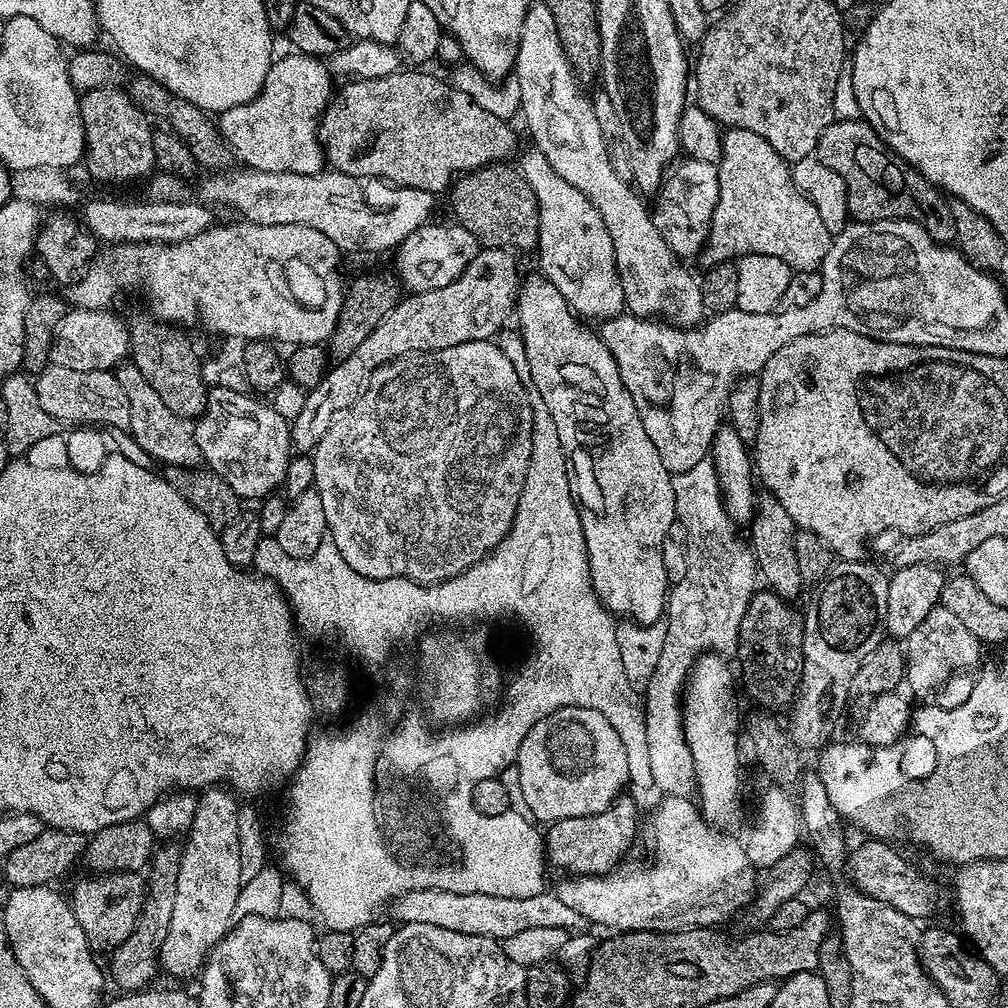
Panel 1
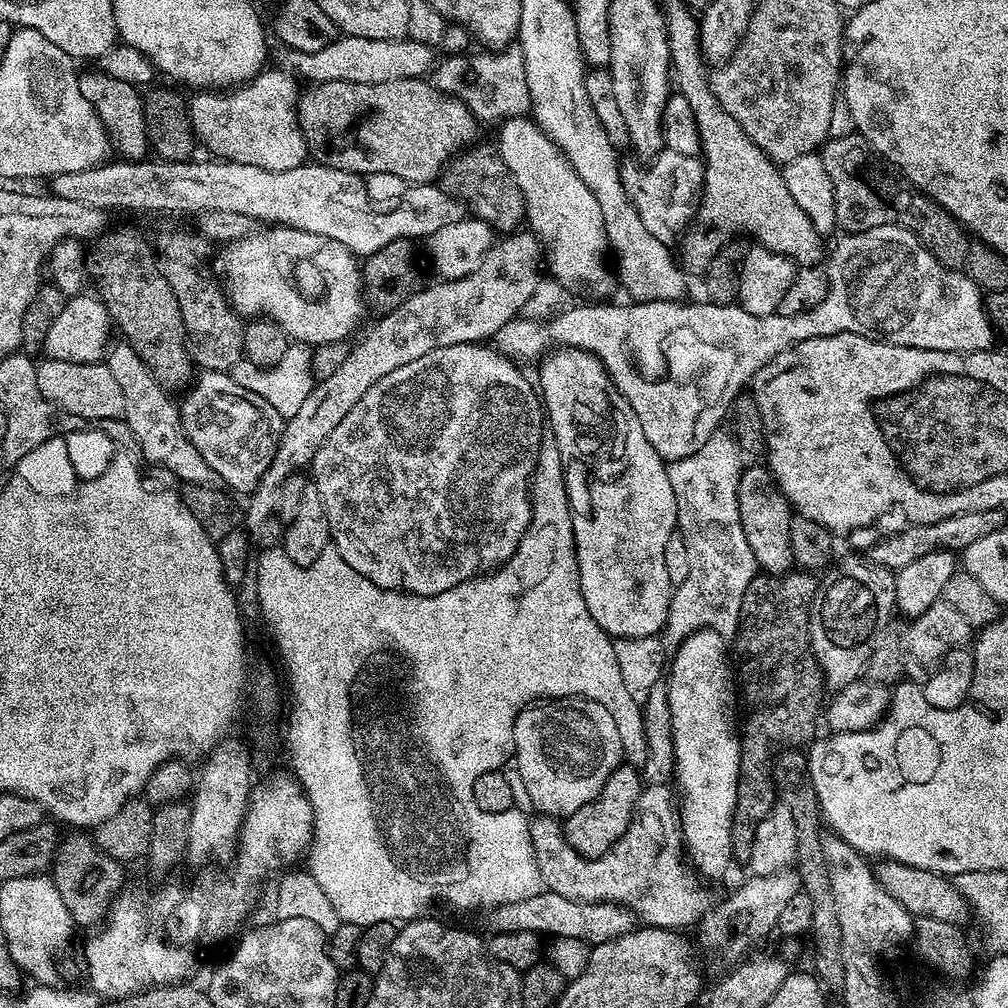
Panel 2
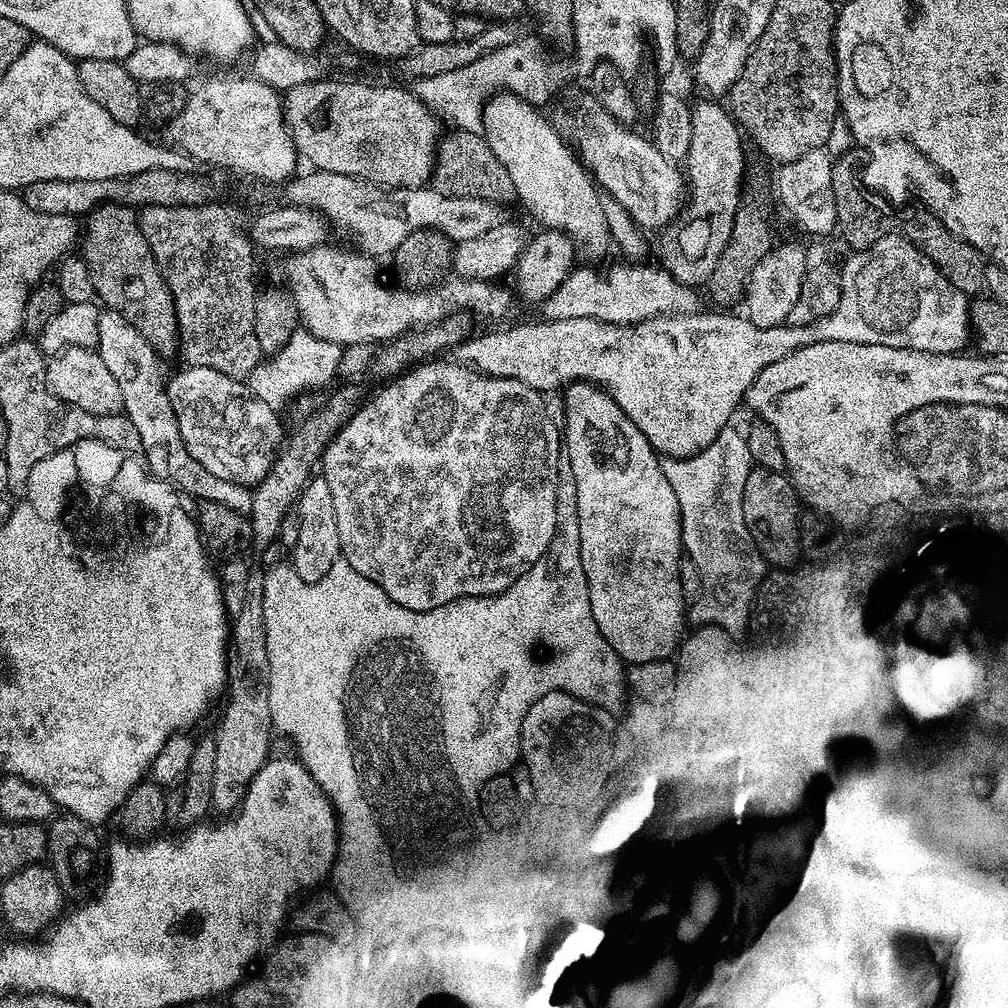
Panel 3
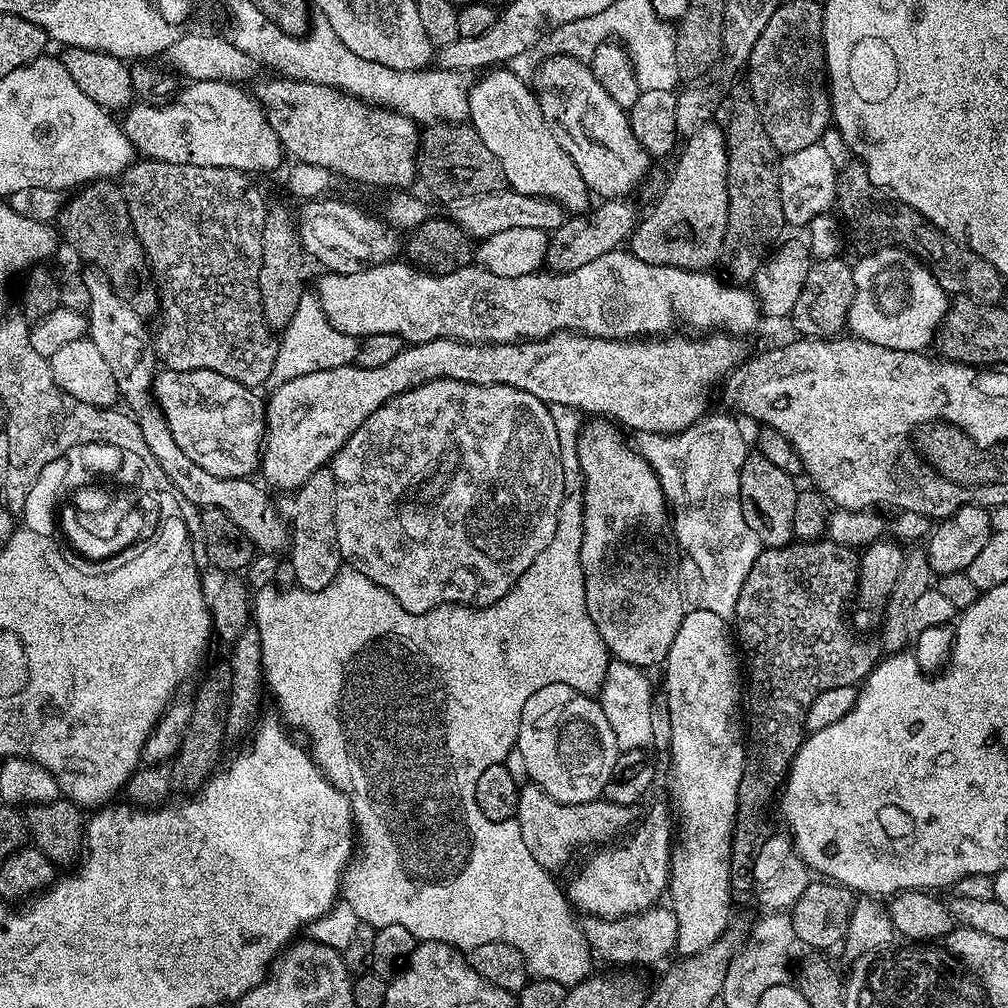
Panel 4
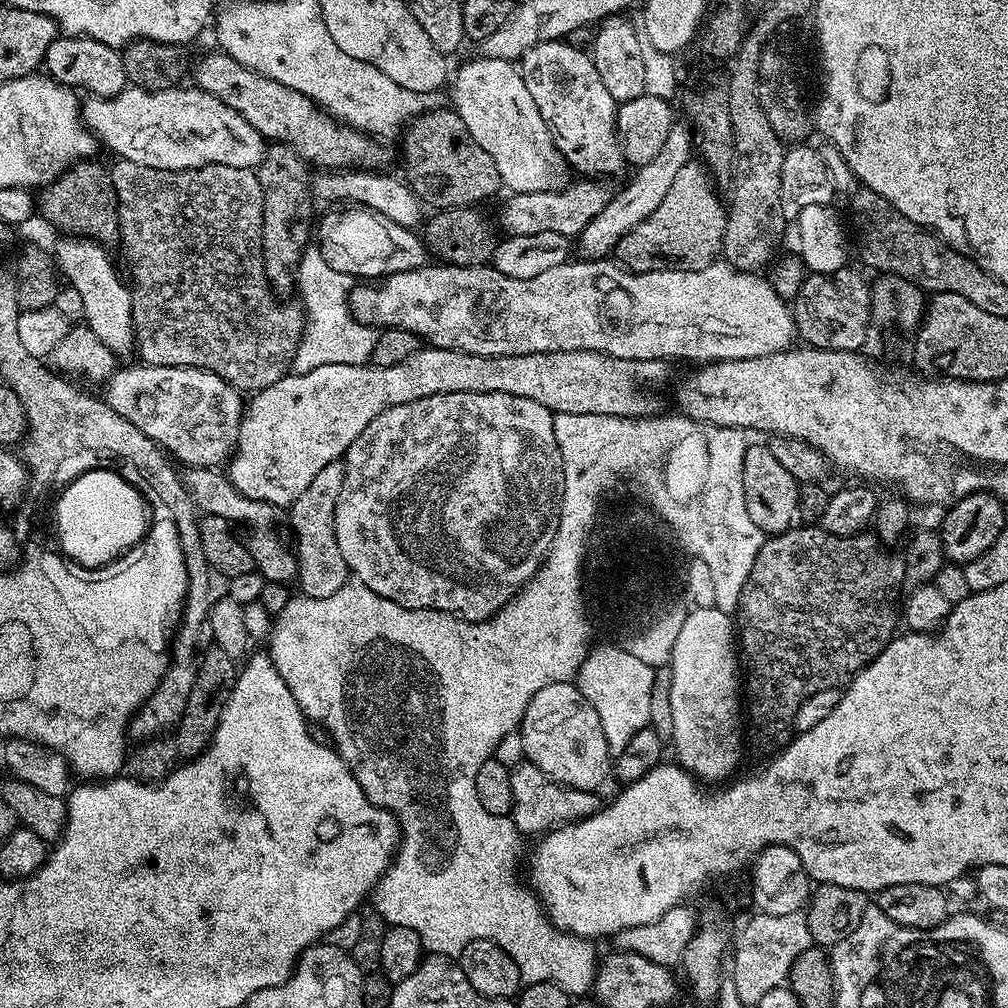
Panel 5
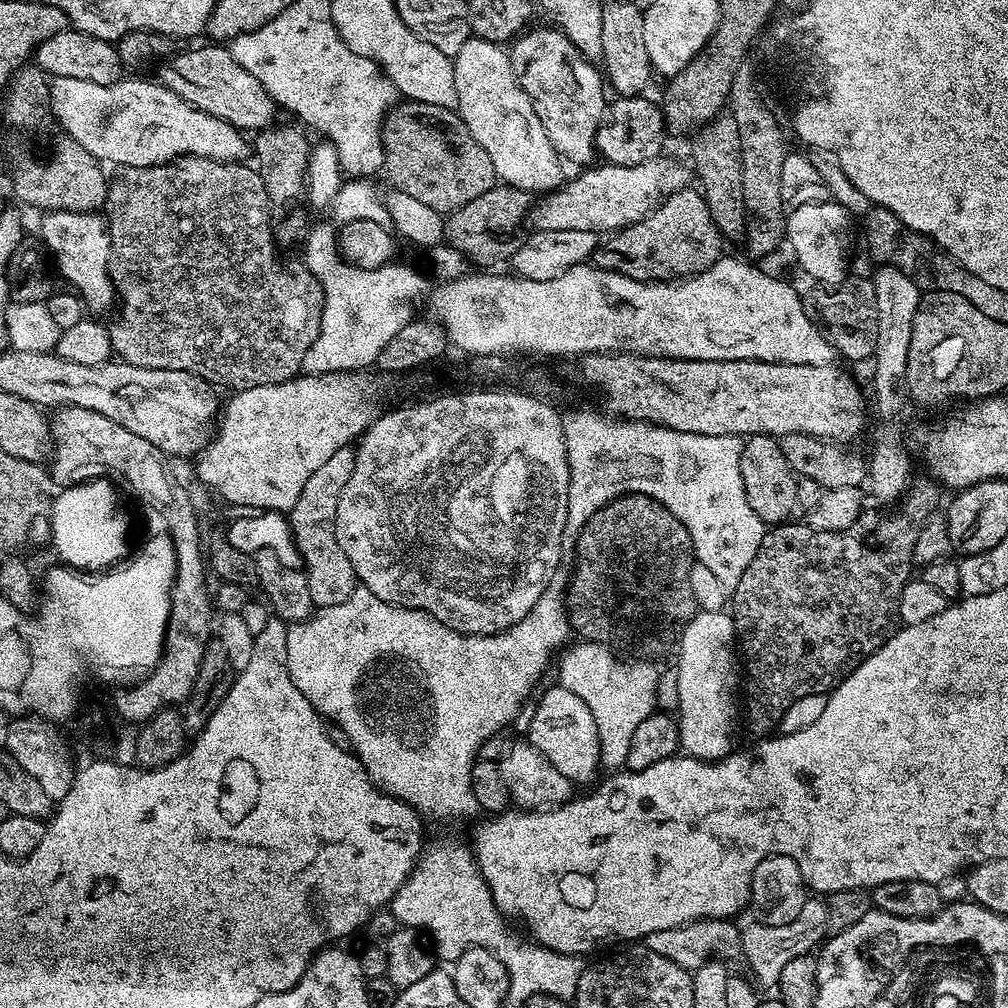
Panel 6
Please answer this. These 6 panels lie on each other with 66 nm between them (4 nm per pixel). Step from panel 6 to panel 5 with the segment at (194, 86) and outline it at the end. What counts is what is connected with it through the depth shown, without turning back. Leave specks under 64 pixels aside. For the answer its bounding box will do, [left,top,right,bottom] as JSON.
[195,50,379,170]

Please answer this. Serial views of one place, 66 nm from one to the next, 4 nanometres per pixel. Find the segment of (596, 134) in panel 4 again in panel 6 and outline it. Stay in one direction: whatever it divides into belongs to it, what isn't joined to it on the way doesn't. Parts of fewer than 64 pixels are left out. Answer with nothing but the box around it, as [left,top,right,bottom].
[511,27,606,166]

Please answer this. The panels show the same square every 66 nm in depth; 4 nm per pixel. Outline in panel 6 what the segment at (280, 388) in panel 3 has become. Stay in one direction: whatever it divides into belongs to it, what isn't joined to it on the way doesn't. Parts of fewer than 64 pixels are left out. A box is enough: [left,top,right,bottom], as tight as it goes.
[302,221,427,376]

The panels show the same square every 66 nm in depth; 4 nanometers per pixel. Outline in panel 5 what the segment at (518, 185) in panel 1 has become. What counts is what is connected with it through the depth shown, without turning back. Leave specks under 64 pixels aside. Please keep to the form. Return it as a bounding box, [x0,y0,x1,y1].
[400,106,501,209]

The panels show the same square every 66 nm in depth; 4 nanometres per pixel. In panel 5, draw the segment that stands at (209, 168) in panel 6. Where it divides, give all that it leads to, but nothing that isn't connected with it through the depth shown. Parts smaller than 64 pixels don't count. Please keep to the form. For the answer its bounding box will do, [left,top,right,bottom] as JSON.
[111,159,304,394]

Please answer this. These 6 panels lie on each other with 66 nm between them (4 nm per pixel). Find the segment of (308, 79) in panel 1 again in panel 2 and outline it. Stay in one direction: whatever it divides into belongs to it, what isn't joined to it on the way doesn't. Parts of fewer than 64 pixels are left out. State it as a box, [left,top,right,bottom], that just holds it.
[190,66,309,171]

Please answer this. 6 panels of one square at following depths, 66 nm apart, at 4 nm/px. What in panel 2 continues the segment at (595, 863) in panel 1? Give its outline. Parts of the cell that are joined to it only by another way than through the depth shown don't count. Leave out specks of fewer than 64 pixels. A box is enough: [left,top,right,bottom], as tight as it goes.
[563,763,642,858]

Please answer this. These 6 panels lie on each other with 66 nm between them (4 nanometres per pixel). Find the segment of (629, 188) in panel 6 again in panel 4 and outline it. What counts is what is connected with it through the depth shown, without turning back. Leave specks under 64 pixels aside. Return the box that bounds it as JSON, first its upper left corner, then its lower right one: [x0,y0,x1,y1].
[447,186,566,241]

